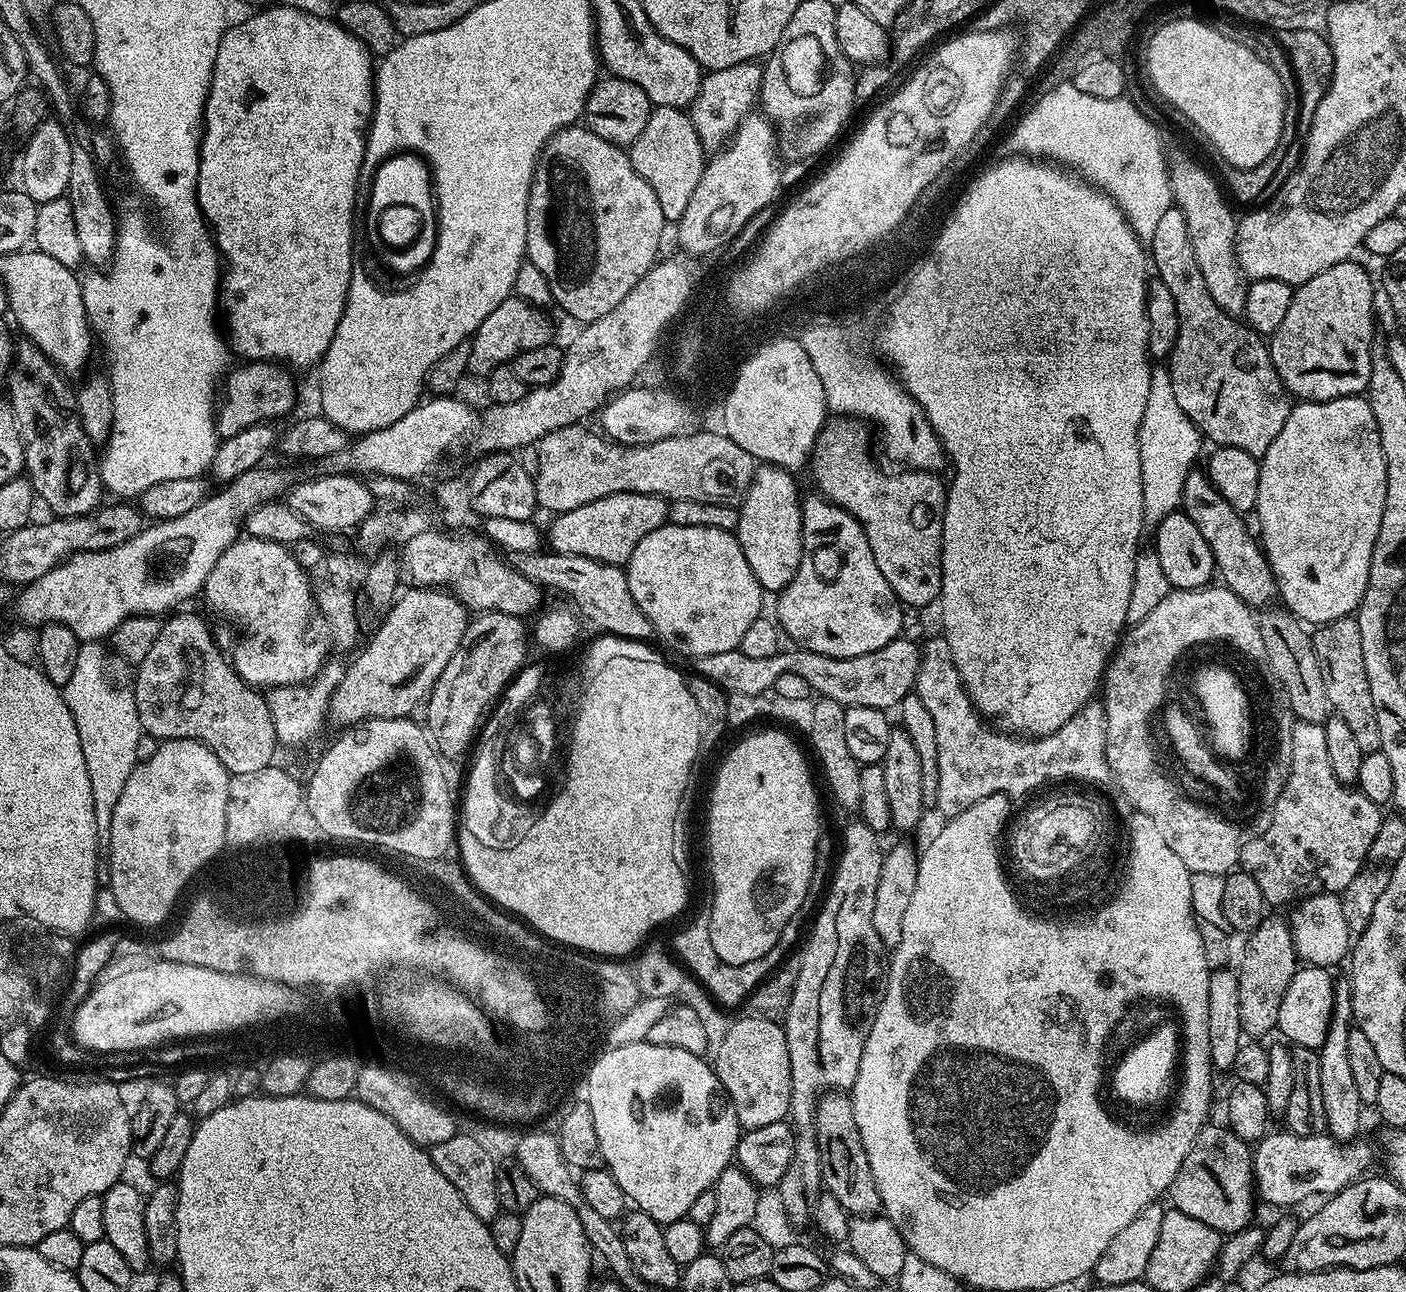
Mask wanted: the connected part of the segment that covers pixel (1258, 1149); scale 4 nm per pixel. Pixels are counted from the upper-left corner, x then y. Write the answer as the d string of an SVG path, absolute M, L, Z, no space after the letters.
M1287 1130L1269 1131L1263 1140L1255 1145L1252 1153L1253 1173L1256 1175L1256 1191L1259 1199L1264 1200L1276 1210L1288 1210L1291 1204L1300 1204L1311 1196L1327 1198L1335 1196L1346 1186L1373 1171L1372 1163L1378 1160L1378 1152L1357 1138L1347 1142L1336 1140L1333 1136L1299 1136Z

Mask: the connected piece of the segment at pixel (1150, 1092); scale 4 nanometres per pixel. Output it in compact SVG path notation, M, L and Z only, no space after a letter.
M1172 1023L1156 1030L1154 1028L1139 1040L1119 1062L1114 1072L1114 1090L1122 1101L1132 1106L1154 1106L1173 1091L1182 1052L1182 1038L1179 1029Z

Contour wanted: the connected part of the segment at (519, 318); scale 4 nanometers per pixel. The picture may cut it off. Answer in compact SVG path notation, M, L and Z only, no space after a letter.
M514 294L504 300L502 306L488 310L480 321L476 335L470 341L472 353L468 363L468 372L480 378L486 378L495 368L511 365L512 361L522 353L535 348L543 348L553 339L552 324L548 321L548 314L547 311L520 300Z

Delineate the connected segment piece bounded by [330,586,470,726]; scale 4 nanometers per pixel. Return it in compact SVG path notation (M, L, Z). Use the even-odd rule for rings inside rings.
M405 587L396 597L396 603L387 616L379 621L380 629L372 636L372 641L351 658L341 685L334 690L330 716L340 726L359 724L361 720L399 720L413 715L416 707L431 692L434 682L446 670L446 662L458 650L462 634L466 634L470 619L469 609L461 604L457 596L443 588Z

